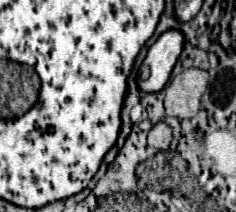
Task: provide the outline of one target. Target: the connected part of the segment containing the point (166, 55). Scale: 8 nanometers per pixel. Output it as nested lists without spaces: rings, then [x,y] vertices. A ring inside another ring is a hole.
[[[181,30],[163,32],[149,48],[143,66],[139,68],[139,88],[143,92],[159,92],[169,82],[169,76],[185,48]]]

